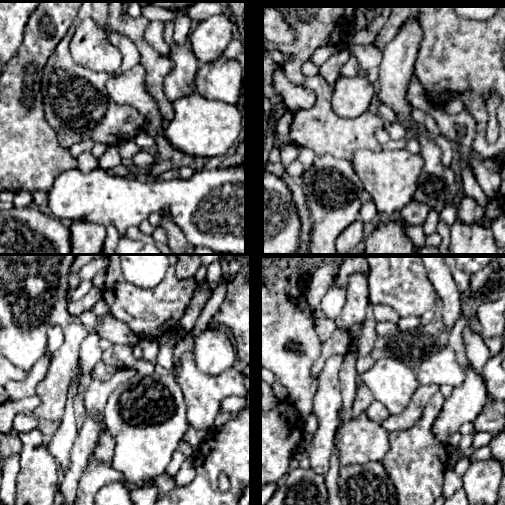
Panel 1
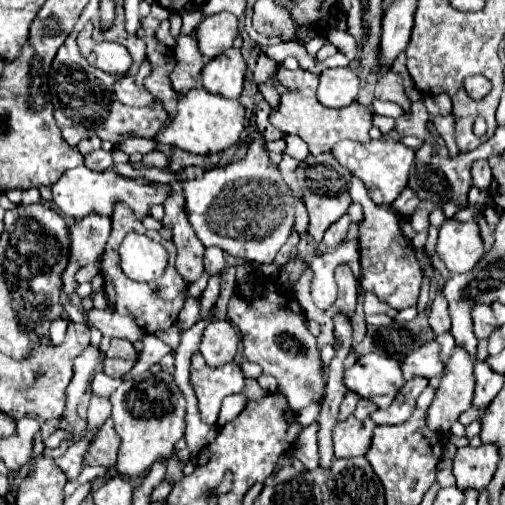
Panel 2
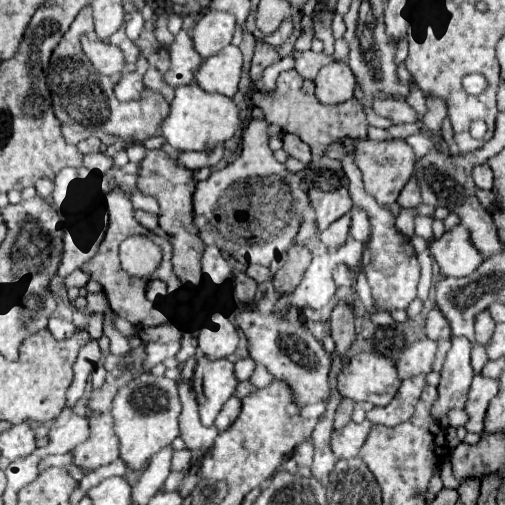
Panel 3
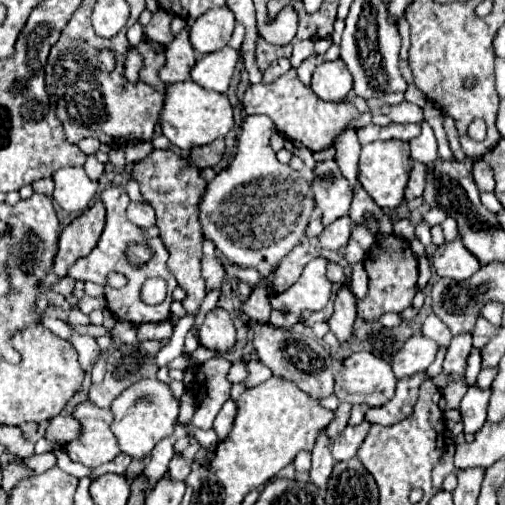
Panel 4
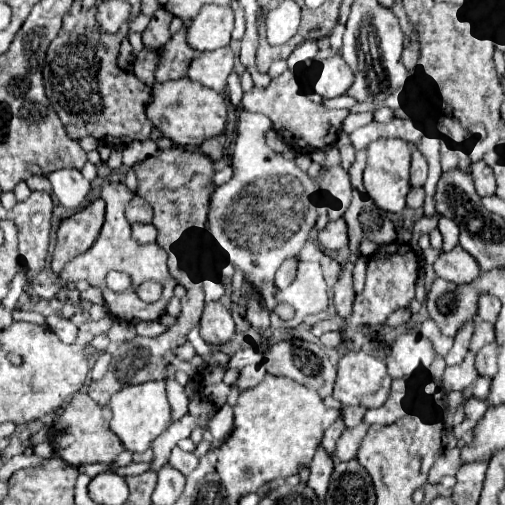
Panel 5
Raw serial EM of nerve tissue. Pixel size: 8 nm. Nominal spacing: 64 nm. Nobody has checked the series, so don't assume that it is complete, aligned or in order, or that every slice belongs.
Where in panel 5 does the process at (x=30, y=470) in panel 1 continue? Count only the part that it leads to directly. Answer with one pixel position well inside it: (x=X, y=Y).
(x=42, y=499)

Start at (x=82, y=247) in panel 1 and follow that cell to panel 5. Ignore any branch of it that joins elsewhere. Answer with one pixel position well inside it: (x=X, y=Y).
(x=77, y=234)

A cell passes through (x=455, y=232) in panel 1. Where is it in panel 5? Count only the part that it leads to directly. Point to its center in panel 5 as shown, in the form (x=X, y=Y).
(x=459, y=268)

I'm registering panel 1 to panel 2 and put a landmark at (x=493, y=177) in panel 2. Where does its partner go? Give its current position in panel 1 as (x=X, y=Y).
(x=504, y=184)

